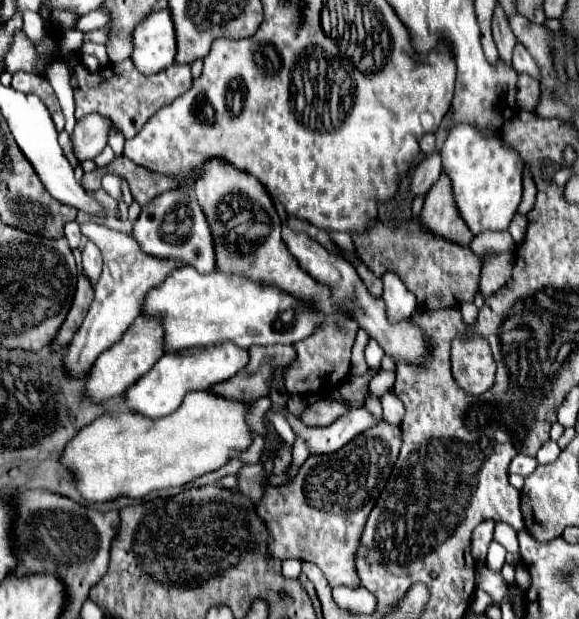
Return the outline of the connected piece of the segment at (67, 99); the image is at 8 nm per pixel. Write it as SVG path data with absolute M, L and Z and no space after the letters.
M55 61L47 69L46 77L52 85L55 95L60 103L64 118L65 130L72 137L72 131L76 124L75 100L70 86L70 72L67 65L61 61Z

